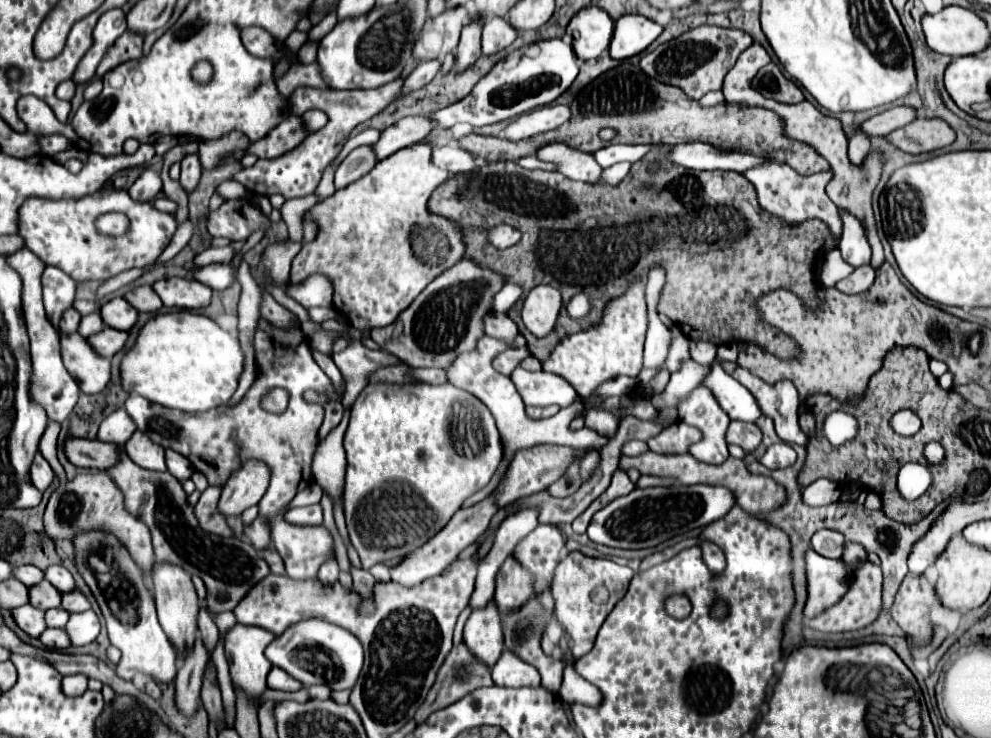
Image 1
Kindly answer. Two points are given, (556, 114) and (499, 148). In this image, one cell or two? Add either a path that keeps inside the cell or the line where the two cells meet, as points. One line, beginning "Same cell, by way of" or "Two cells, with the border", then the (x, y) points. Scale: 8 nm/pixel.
Two cells, with the border (503, 137), (509, 141), (517, 142), (529, 139), (529, 137), (536, 137), (553, 129), (558, 129), (571, 118), (570, 106)

